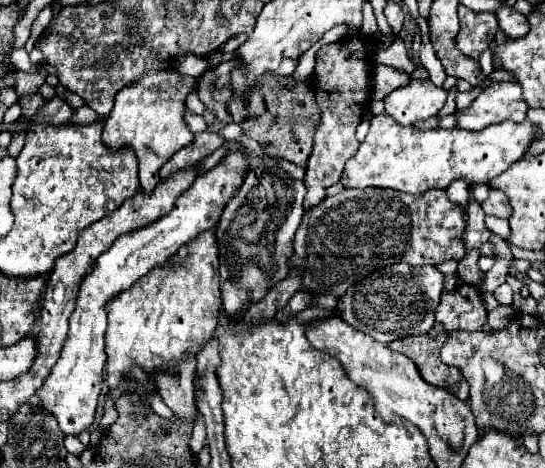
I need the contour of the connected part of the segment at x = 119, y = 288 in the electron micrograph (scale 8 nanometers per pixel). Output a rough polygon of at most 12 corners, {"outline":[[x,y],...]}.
{"outline":[[230,152],[172,212],[120,236],[82,280],[36,396],[88,430],[104,380],[106,302],[212,230],[248,174]]}

